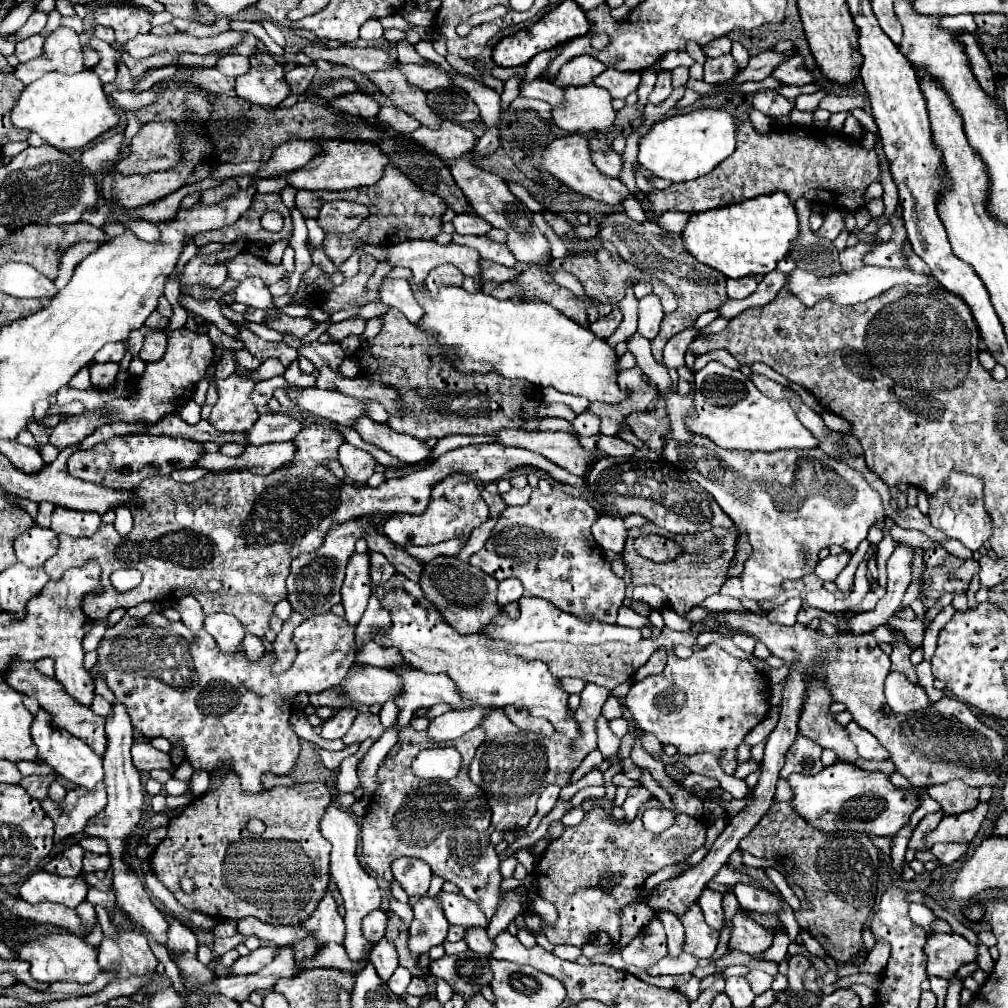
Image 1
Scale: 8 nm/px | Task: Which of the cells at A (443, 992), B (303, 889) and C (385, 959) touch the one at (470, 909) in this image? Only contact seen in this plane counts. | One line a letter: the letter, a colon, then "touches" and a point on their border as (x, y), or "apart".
A: apart
B: apart
C: apart

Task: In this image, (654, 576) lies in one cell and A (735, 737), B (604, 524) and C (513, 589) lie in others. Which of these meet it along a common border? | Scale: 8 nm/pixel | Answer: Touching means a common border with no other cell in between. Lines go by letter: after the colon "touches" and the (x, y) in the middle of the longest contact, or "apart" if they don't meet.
A: apart
B: touches (625, 542)
C: apart

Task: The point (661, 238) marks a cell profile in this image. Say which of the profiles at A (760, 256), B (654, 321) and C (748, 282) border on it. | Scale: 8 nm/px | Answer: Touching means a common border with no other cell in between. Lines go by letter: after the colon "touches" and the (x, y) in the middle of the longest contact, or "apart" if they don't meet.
A: touches (698, 260)
B: touches (659, 326)
C: touches (726, 289)

